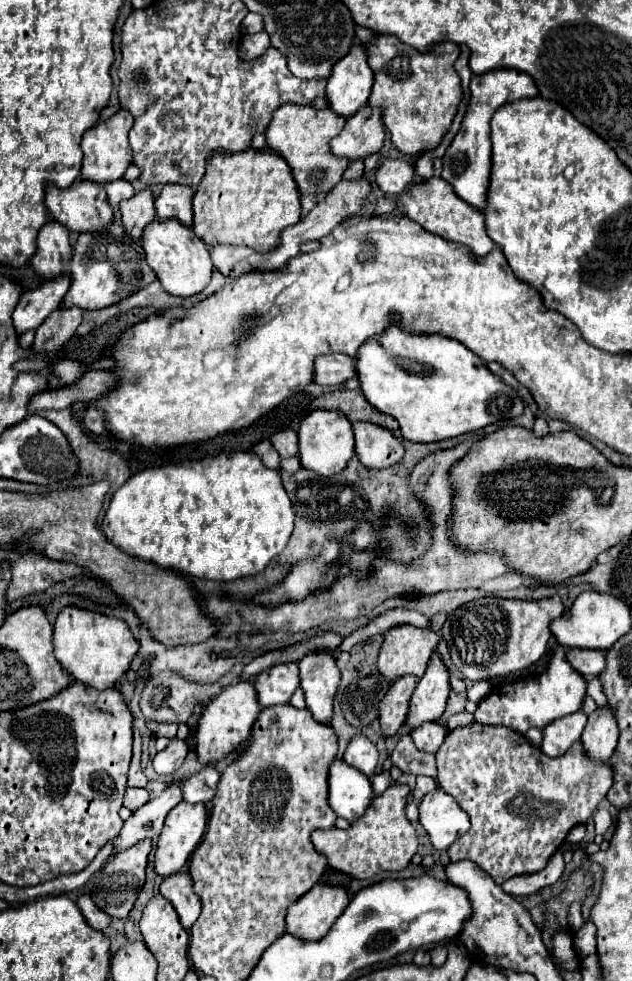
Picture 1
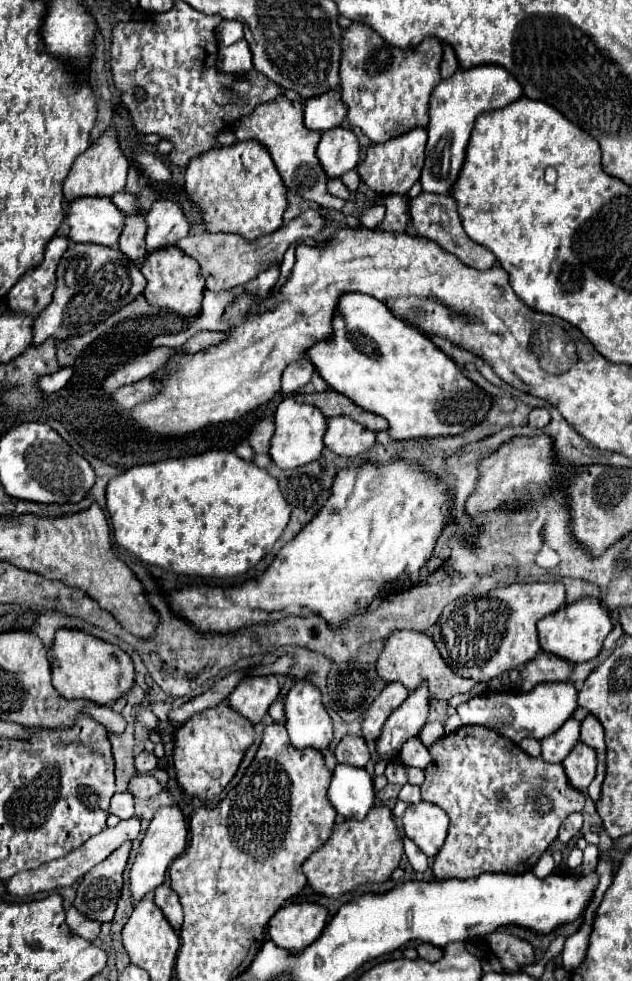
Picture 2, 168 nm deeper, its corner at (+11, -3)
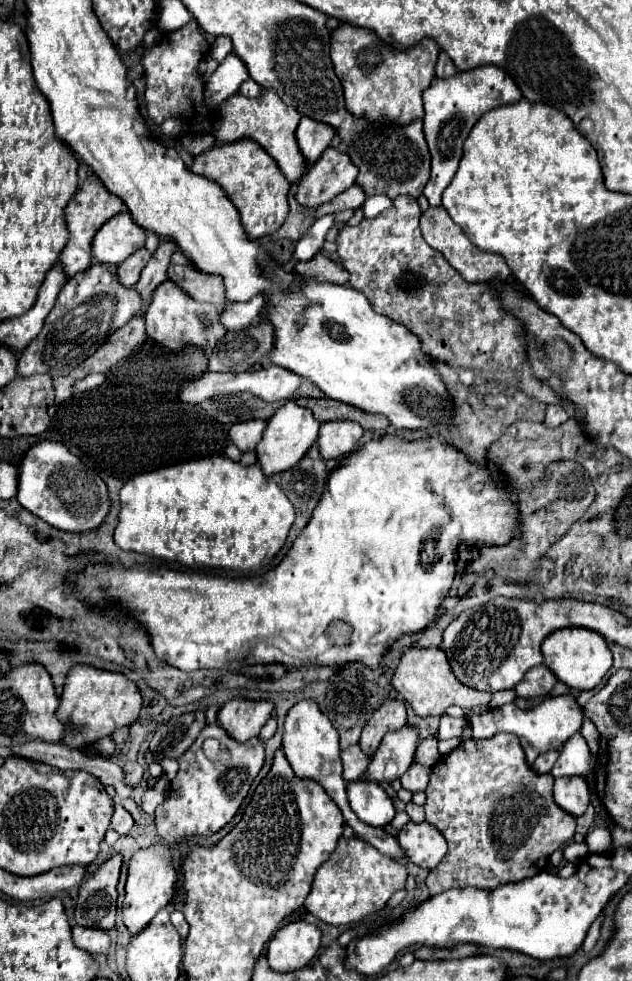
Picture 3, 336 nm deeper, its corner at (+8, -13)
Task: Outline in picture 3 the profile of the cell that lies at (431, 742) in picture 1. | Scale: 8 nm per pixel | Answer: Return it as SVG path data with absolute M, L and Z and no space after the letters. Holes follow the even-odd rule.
M413 763L413 765L401 775L401 785L403 785L407 791L411 791L411 793L425 791L425 787L427 787L427 783L429 783L429 773L431 773L429 767L423 767L423 765Z

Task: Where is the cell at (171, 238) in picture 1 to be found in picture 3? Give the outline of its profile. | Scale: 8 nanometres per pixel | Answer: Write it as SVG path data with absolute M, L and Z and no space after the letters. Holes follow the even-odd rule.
M165 281L155 289L149 309L145 313L147 337L171 349L173 353L181 353L187 345L201 347L203 351L213 351L217 341L221 341L223 335L227 333L225 325L219 321L219 315L221 315L219 307L213 307L209 303L197 303L187 293L183 293L175 283Z

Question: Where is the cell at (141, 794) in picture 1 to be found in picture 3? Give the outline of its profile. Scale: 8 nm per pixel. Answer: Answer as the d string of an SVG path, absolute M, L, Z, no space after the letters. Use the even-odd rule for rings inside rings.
M119 803L115 805L115 813L113 813L113 819L111 819L111 829L115 829L119 835L127 835L133 827L133 817L129 815L129 811L125 811Z

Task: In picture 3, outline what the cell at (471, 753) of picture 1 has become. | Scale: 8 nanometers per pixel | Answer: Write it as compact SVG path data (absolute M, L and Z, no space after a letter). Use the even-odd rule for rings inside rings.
M501 733L487 741L461 741L457 749L443 755L431 769L431 781L425 795L425 821L445 837L449 847L441 863L427 875L431 895L453 887L493 891L505 883L529 879L543 871L551 853L561 849L575 835L575 817L553 803L553 775L539 775L527 765L521 743L513 733Z

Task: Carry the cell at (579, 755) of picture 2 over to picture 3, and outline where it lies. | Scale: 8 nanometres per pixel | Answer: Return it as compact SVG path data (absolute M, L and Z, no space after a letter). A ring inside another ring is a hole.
M561 777L553 785L555 803L569 815L579 817L589 805L589 789L583 777Z

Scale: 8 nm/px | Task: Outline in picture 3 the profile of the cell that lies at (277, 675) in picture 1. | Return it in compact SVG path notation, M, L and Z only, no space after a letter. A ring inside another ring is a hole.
M233 699L219 709L217 723L227 731L229 737L245 743L251 737L259 735L261 727L271 717L271 711L273 711L271 701Z

